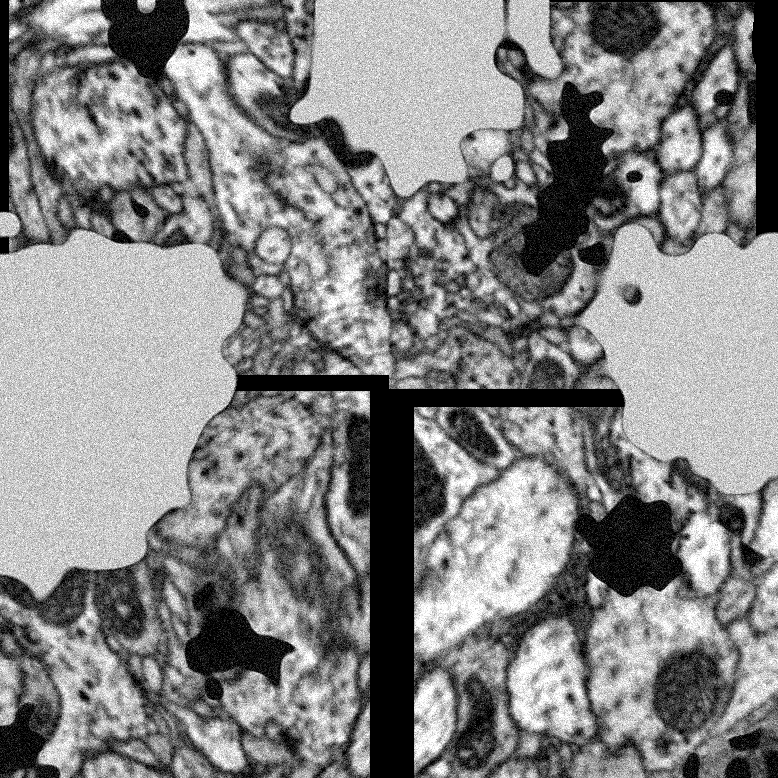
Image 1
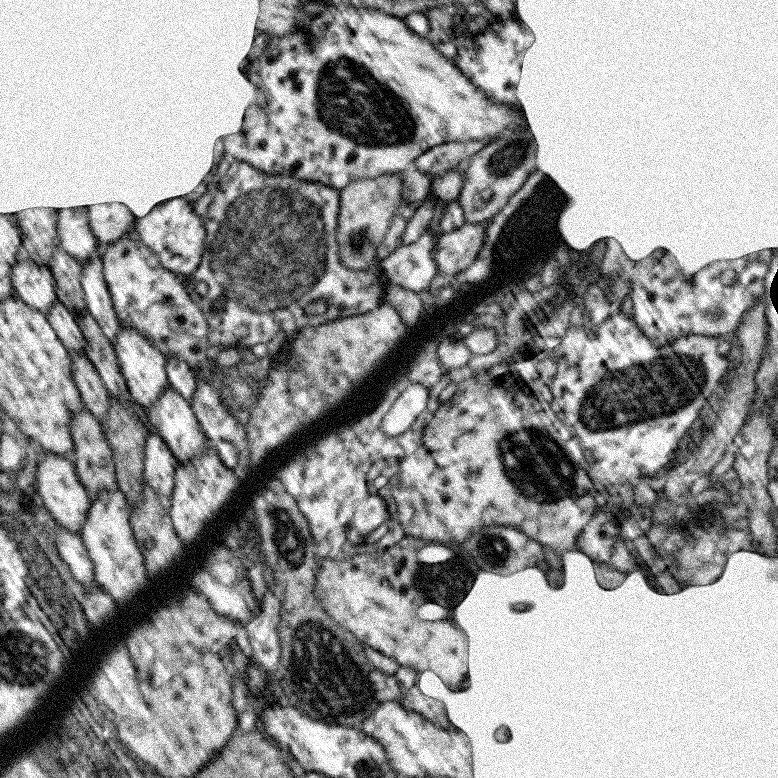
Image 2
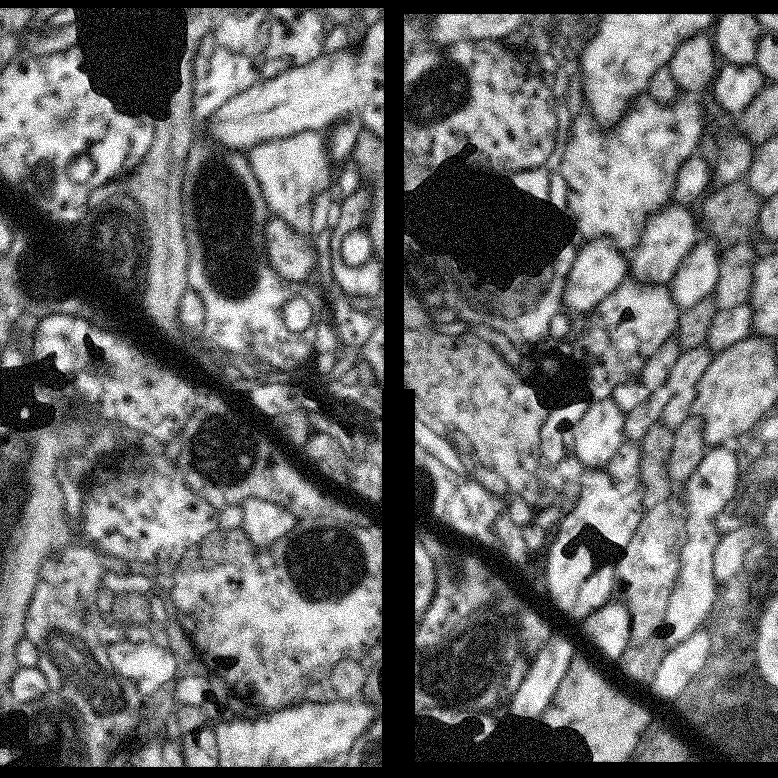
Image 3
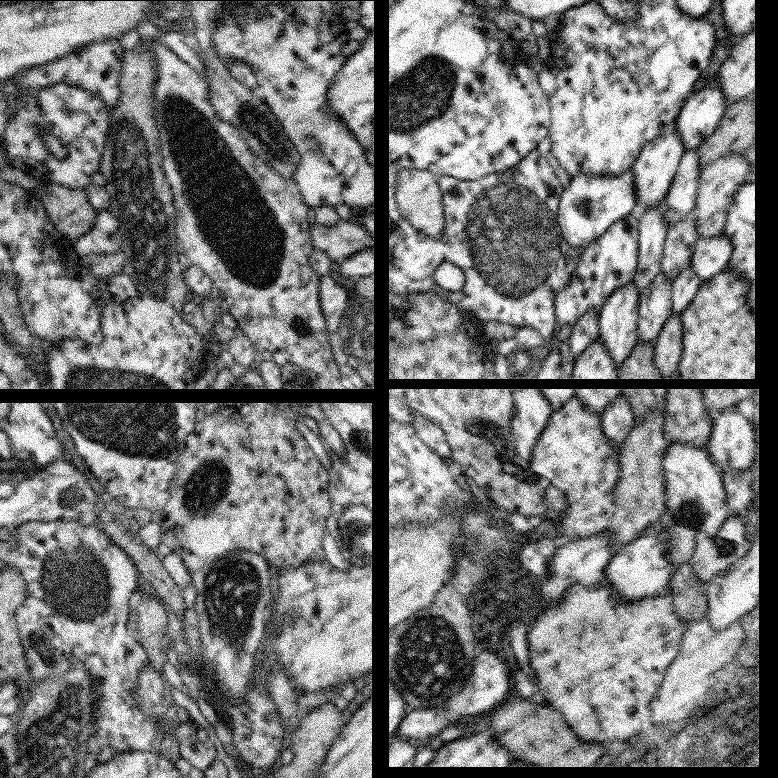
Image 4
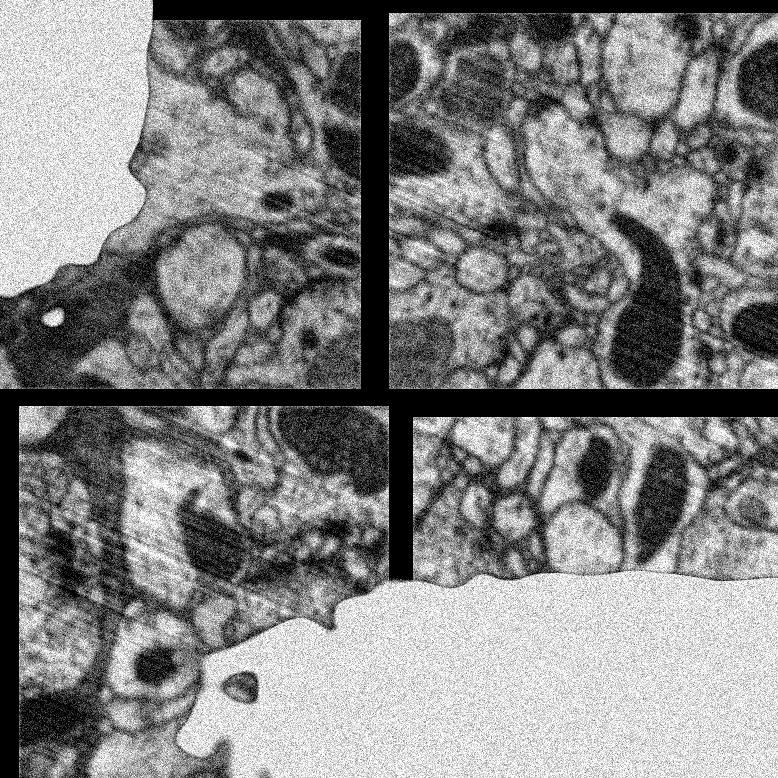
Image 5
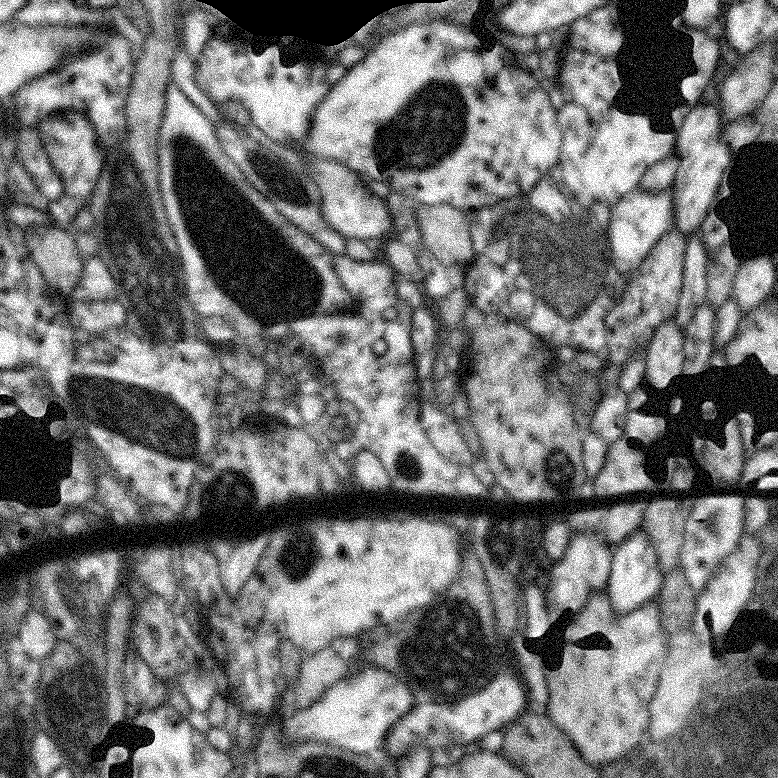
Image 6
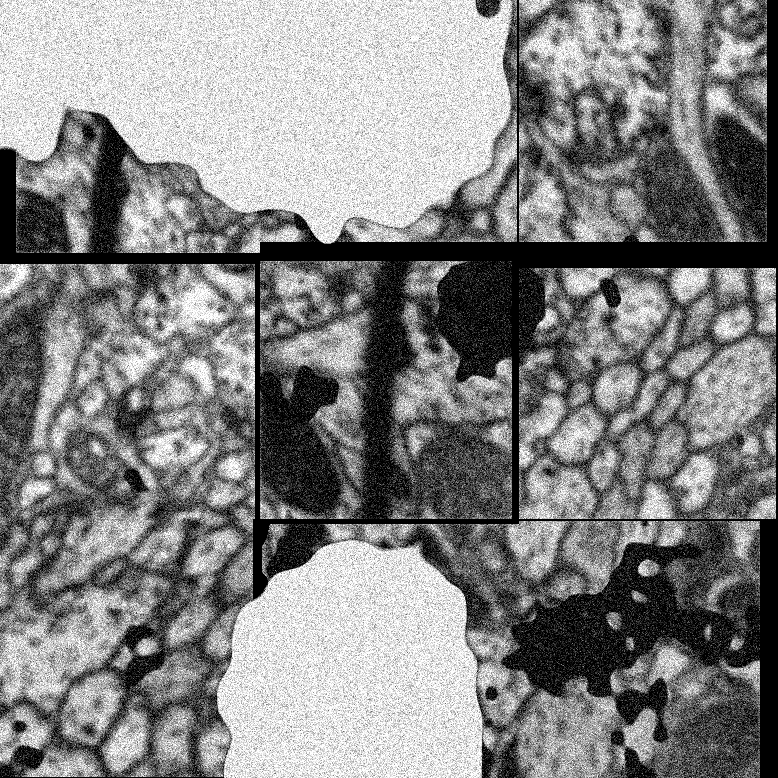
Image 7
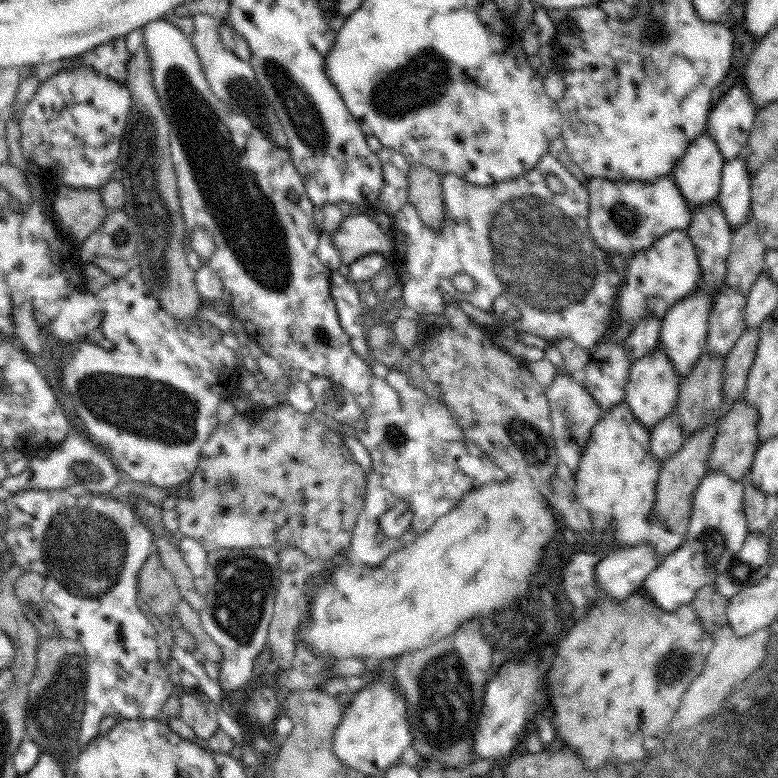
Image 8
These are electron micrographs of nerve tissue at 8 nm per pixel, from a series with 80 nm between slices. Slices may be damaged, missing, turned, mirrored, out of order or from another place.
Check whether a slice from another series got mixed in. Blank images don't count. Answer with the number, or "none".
5

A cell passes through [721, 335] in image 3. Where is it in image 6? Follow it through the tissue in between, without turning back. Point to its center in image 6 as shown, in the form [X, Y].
[753, 283]

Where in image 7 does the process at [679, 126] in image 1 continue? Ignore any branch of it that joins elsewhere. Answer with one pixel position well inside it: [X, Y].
[93, 700]

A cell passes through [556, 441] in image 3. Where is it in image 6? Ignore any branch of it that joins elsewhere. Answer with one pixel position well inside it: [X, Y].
[610, 418]

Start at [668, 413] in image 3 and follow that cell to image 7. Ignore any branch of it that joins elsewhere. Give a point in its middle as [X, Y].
[672, 398]

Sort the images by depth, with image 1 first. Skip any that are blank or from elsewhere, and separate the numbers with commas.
1, 8, 4, 6, 2, 7, 3

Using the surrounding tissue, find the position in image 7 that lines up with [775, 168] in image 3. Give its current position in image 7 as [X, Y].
[222, 642]

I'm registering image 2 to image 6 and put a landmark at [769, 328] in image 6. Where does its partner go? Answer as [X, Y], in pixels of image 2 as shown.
[10, 314]

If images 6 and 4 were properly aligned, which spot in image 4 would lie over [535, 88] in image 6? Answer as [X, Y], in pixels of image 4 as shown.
[526, 71]

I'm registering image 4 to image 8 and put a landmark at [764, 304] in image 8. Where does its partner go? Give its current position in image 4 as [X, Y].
[693, 281]

